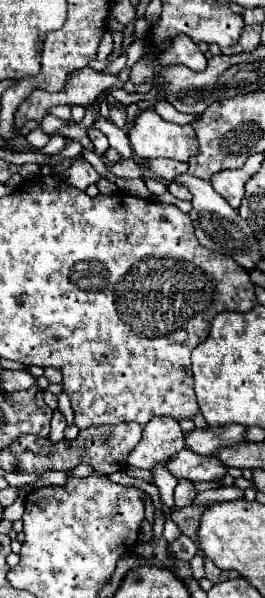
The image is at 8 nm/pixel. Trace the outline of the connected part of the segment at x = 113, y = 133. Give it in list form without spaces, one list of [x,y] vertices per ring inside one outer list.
[[[100,118],[94,126],[108,136],[110,146],[114,146],[114,148],[120,152],[122,158],[132,158],[132,150],[130,150],[130,146],[128,146],[128,136],[126,136],[124,130],[120,130],[116,124],[108,122],[106,118]]]

